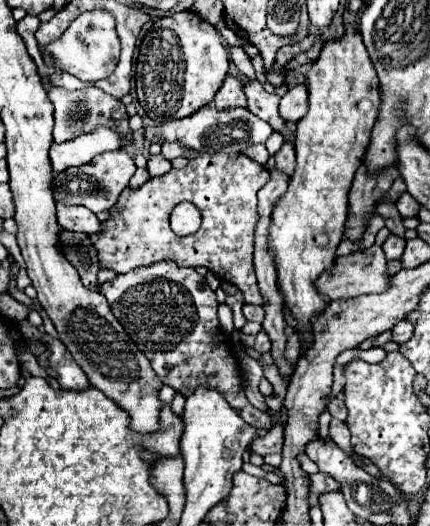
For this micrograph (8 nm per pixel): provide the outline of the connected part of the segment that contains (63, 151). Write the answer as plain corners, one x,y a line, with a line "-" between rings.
97,127
93,133
81,135
77,139
65,143
53,143
49,151
49,159
53,165
53,173
63,173
69,167
85,165
95,155
105,151
115,151
121,147
123,137
109,127

